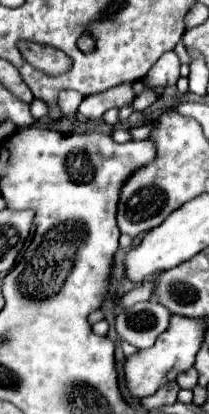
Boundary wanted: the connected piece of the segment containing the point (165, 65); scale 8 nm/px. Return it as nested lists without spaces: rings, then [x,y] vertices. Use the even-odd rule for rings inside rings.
[[[165,52],[157,64],[149,70],[149,74],[145,76],[145,84],[151,84],[151,88],[155,86],[167,86],[167,84],[175,84],[179,78],[179,62],[177,62],[177,54],[175,52]]]

